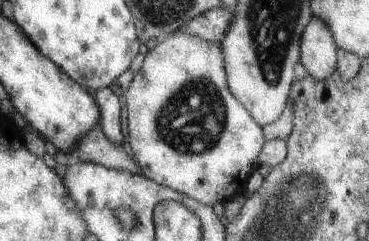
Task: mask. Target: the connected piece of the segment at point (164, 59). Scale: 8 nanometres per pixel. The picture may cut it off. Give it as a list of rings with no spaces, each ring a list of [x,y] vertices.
[[[171,32],[164,37],[157,39],[148,45],[148,50],[144,55],[140,69],[134,74],[133,79],[129,82],[124,93],[125,109],[127,109],[127,141],[133,152],[132,159],[139,166],[140,174],[159,185],[168,187],[177,193],[183,194],[196,202],[206,206],[221,203],[229,197],[233,197],[233,193],[243,191],[245,180],[253,172],[253,167],[257,163],[257,154],[261,151],[265,139],[263,133],[259,129],[259,125],[253,121],[253,118],[245,111],[244,105],[237,101],[236,97],[231,95],[228,88],[227,73],[225,71],[224,54],[220,42],[208,42],[200,37],[195,37],[193,34]]]

